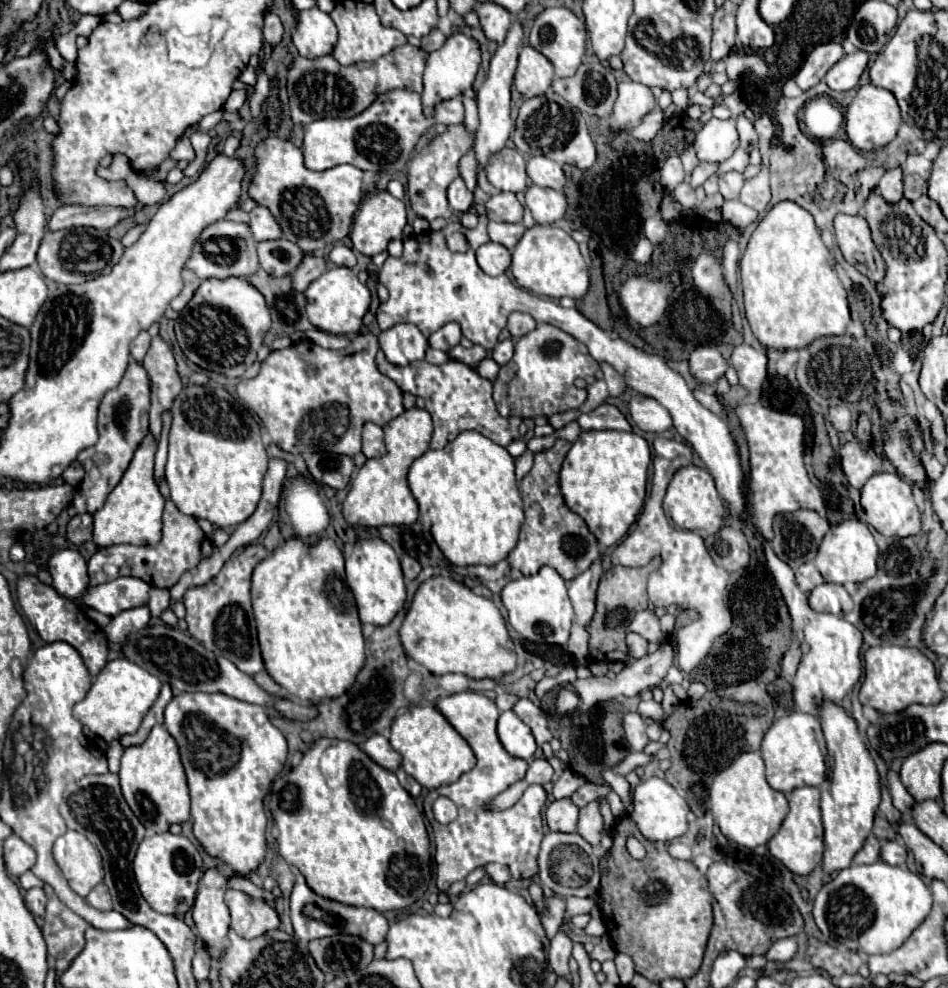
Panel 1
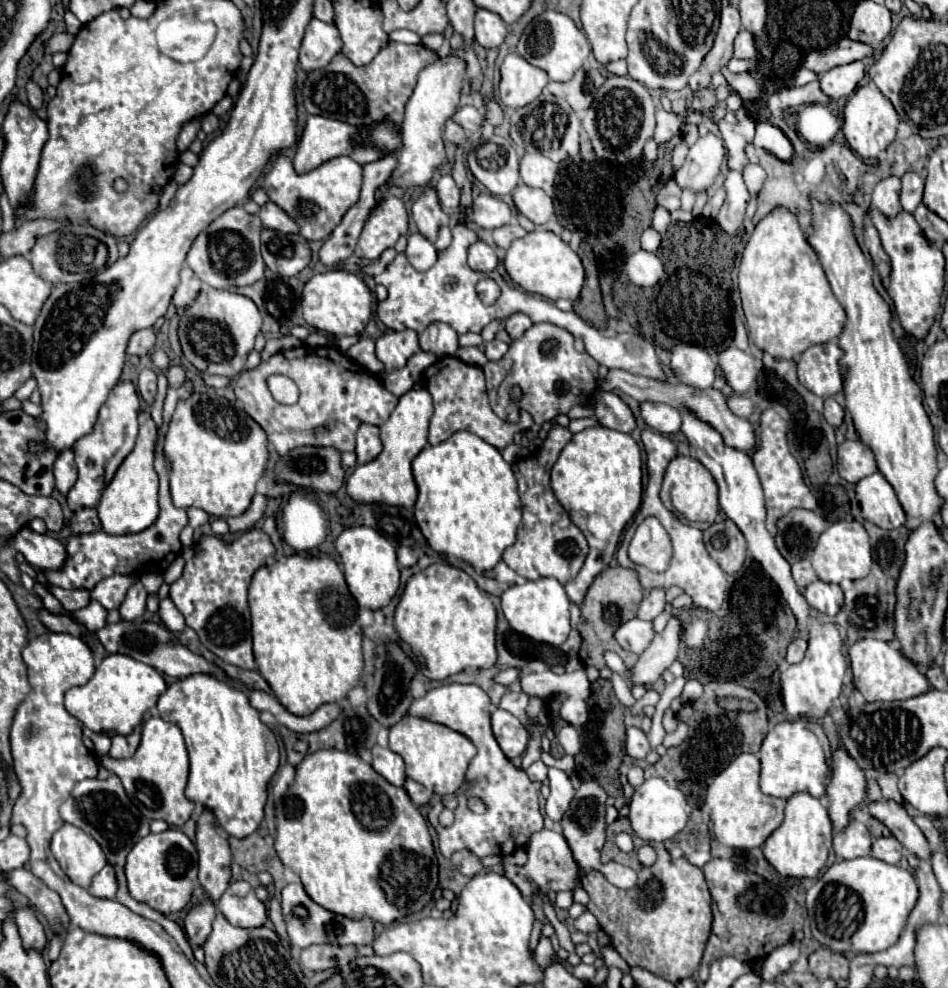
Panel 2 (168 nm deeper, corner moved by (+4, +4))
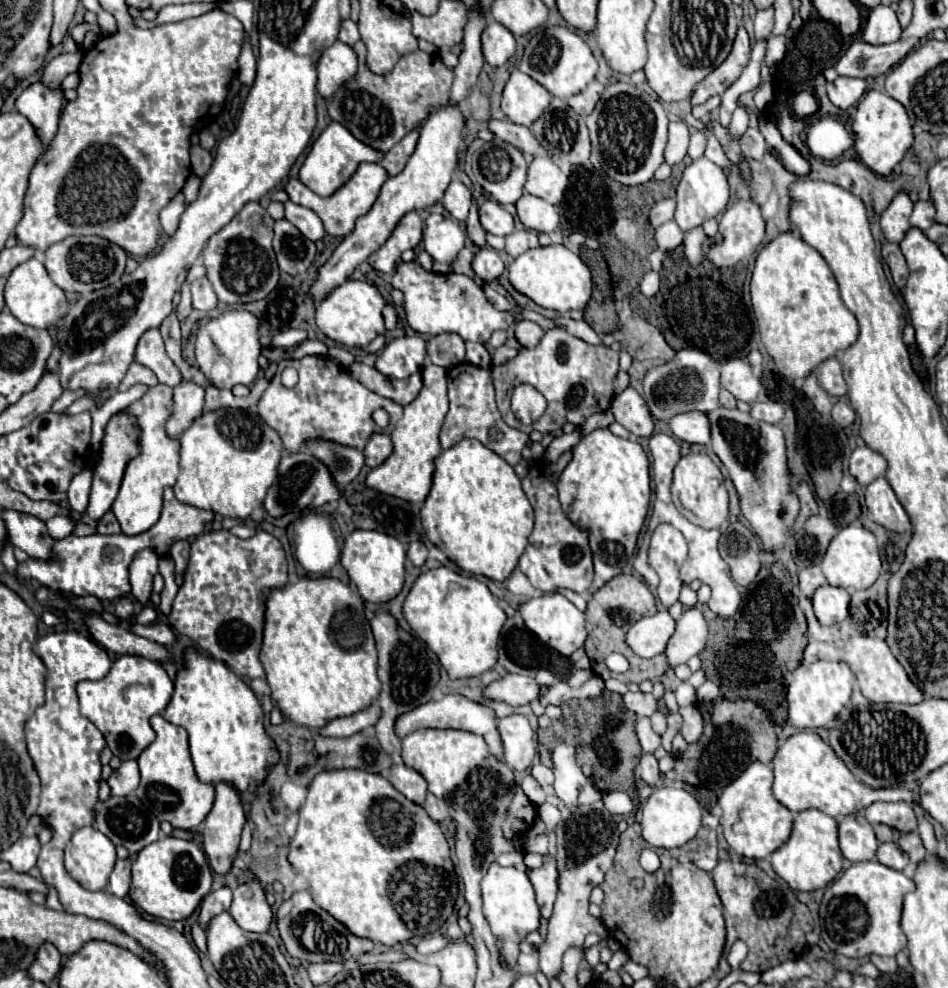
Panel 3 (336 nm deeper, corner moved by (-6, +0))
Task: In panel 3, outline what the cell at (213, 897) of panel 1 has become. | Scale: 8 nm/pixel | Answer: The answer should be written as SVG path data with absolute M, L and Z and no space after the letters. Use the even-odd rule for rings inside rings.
M220 781L214 785L216 787L216 801L214 801L214 807L212 811L208 813L208 817L204 819L204 823L198 827L202 831L202 837L204 837L204 851L210 859L210 867L216 871L216 873L228 873L230 871L230 865L232 865L232 859L236 857L236 851L238 851L238 843L240 843L240 831L244 827L244 805L242 805L242 799L240 799L240 791L226 783L226 781Z

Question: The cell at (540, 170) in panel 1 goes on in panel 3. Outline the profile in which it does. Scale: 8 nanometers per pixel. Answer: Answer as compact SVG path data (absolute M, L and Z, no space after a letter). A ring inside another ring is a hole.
M534 157L528 167L528 181L524 189L552 205L560 205L568 187L566 173L548 157Z

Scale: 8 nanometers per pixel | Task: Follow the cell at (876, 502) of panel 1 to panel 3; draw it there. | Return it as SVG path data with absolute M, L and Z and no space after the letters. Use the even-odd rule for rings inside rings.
M884 477L872 481L866 487L866 507L868 507L868 517L874 523L886 527L888 531L904 533L912 527L908 513L904 511L904 507L896 499L892 487Z

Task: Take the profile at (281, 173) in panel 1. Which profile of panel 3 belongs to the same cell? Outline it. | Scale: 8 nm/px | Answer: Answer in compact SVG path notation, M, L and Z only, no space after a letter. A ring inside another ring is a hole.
M362 163L358 167L358 171L352 175L352 179L344 187L340 187L334 195L330 195L330 197L320 197L320 195L312 193L298 179L290 179L286 183L286 193L290 195L292 203L316 211L320 215L320 219L324 221L324 227L326 227L328 235L332 235L332 237L346 237L346 235L350 235L354 231L356 219L370 211L370 207L374 205L374 201L376 201L376 197L380 193L380 187L384 185L386 179L388 179L388 173L386 173L386 169L380 163Z

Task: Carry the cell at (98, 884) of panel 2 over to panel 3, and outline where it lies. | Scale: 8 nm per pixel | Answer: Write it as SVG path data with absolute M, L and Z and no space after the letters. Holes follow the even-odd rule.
M130 853L128 859L118 859L114 865L114 871L110 873L110 883L108 883L108 893L116 897L126 897L130 889L130 867L136 859L136 853Z

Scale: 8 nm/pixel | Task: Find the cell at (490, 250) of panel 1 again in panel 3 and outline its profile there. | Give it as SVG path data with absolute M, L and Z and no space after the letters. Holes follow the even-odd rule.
M490 247L480 249L474 259L472 259L472 271L476 273L476 277L480 277L484 283L490 283L494 279L500 277L500 273L504 271L504 263L498 257L498 253Z

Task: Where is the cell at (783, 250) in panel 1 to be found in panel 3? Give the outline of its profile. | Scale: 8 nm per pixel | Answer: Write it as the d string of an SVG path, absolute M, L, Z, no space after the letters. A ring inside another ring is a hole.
M780 233L758 253L750 293L762 343L786 379L808 377L822 361L858 339L858 321L844 307L832 269L798 233Z

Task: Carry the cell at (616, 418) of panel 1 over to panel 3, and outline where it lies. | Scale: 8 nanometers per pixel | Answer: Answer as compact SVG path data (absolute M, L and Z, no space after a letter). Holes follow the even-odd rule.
M626 387L622 393L614 395L610 411L616 421L624 425L636 437L650 437L654 429L654 421L648 415L648 407L640 393L634 387Z

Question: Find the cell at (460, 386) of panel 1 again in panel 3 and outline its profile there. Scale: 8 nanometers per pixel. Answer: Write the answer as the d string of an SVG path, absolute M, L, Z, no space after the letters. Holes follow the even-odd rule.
M460 363L452 367L448 371L448 397L450 397L450 411L446 413L440 431L442 449L450 449L458 441L472 437L478 439L488 449L492 449L494 453L498 453L510 465L516 465L522 459L522 449L528 445L528 435L504 423L494 401L494 387L488 369L470 363Z

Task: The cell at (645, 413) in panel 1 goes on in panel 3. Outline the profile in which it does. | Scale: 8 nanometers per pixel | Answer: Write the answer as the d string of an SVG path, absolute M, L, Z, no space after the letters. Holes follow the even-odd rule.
M700 411L674 415L668 421L668 425L670 425L672 433L676 437L680 437L682 441L700 443L700 445L710 443L710 421L708 421L708 415L704 415Z

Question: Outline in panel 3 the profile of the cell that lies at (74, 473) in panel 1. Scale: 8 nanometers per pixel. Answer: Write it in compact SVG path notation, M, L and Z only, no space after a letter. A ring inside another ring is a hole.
M82 471L80 475L76 475L70 483L68 489L68 503L74 511L84 513L86 505L88 505L88 493L90 493L90 481L92 481L92 471Z

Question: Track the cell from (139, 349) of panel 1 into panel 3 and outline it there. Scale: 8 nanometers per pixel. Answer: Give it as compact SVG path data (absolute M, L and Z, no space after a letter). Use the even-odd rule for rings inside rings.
M148 329L140 339L136 347L136 361L150 367L158 381L164 385L178 385L182 381L180 369L174 365L174 361L166 355L164 341L158 329Z

